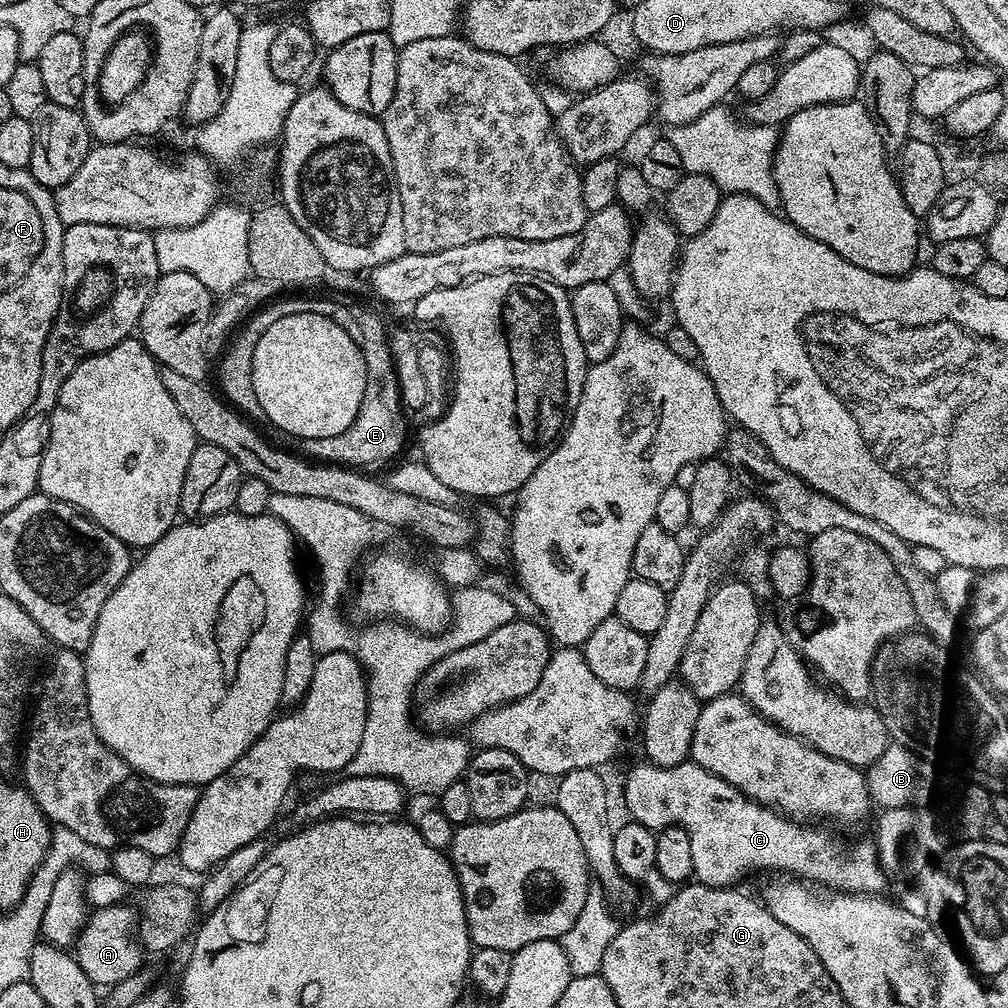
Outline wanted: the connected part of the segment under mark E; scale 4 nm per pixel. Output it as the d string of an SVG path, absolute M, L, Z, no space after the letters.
M363 356L366 365L366 389L359 406L358 418L340 434L327 438L306 439L302 442L303 453L315 461L325 464L339 464L354 468L368 468L394 457L402 446L404 430L402 428L402 401L400 383L394 382L394 394L386 394L382 376L372 376L372 356Z

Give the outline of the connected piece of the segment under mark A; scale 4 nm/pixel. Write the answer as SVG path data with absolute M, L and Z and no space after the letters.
M118 903L95 909L85 919L84 927L76 938L74 955L78 966L86 970L86 978L90 978L97 986L117 984L141 971L140 963L143 962L145 953L133 932L134 916L132 920L131 914L124 907L123 903Z

